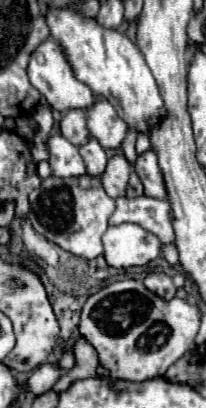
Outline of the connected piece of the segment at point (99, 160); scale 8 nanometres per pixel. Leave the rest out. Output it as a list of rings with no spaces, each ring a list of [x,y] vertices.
[[[90,137],[90,141],[80,147],[80,155],[86,163],[88,175],[100,179],[100,167],[106,167],[106,163],[108,163],[108,157],[106,157],[106,151],[102,149],[102,145],[94,137]]]

